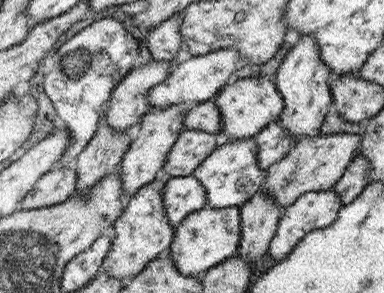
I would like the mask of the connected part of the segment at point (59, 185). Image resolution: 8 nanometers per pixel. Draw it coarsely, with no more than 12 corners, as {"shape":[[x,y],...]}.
{"shape":[[53,167],[20,209],[50,207],[75,193],[73,167]]}

